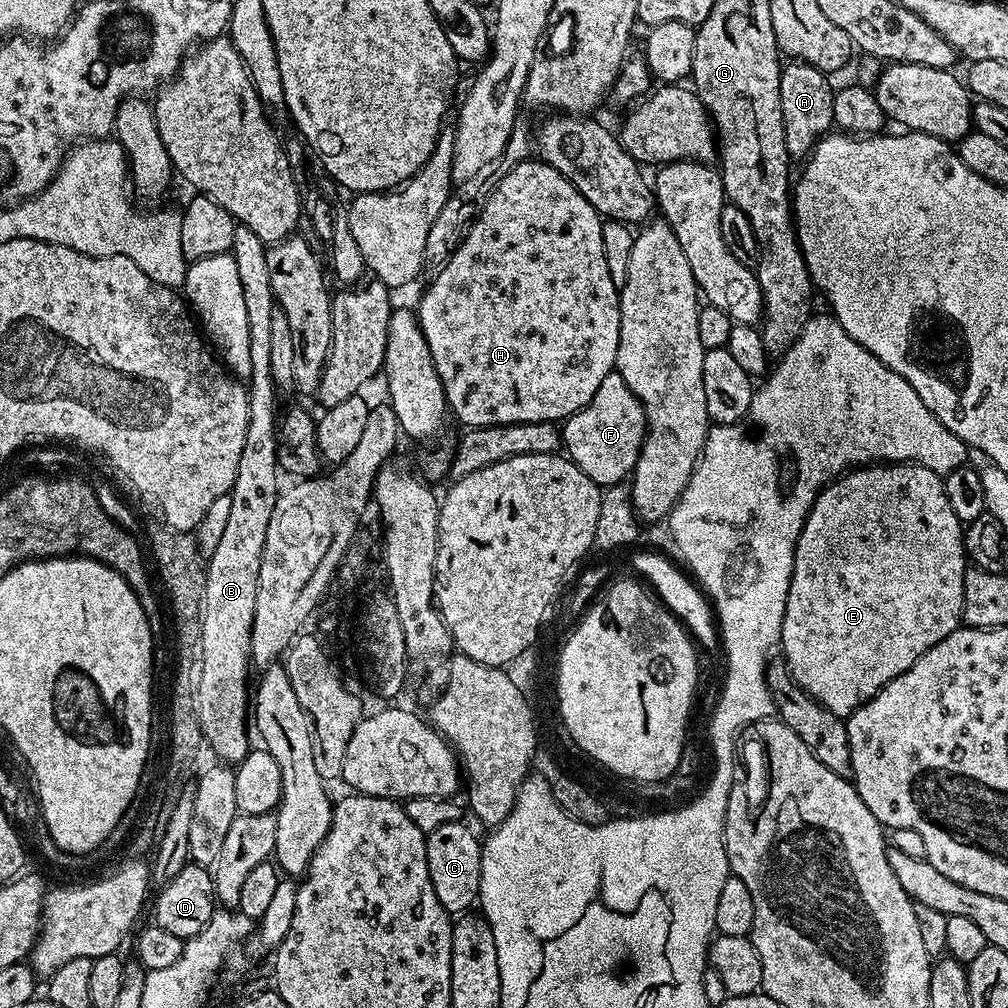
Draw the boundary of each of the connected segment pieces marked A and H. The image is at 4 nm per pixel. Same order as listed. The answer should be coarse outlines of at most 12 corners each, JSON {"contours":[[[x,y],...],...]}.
{"contours":[[[788,62],[780,73],[789,157],[833,131],[829,77]],[[495,181],[420,300],[468,428],[563,422],[616,367],[599,212]]]}

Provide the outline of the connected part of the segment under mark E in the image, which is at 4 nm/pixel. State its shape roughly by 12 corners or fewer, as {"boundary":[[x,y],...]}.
{"boundary":[[942,477],[818,494],[779,647],[849,717],[961,627]]}

